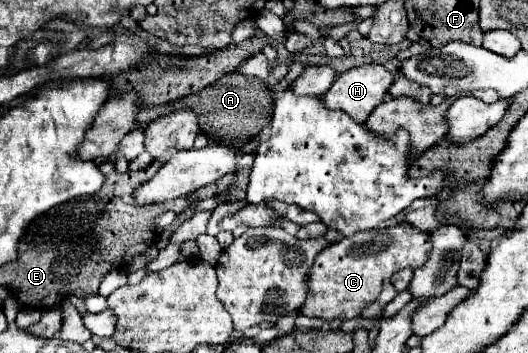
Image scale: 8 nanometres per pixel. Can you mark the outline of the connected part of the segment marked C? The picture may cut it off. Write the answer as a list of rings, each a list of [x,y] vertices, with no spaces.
[[[396,223],[384,229],[362,231],[352,237],[344,237],[318,255],[310,269],[310,297],[300,307],[302,315],[332,319],[354,319],[362,313],[366,303],[372,303],[380,291],[384,279],[390,279],[400,269],[418,269],[428,261],[432,251],[432,239],[428,231],[420,231],[410,223]]]

